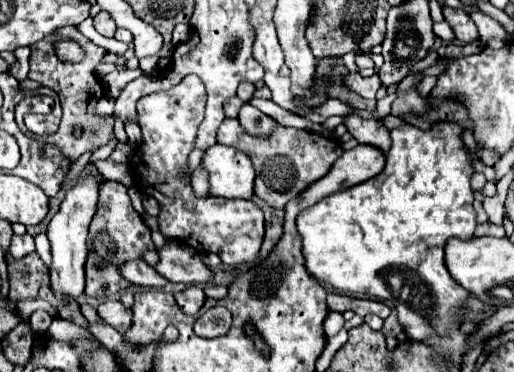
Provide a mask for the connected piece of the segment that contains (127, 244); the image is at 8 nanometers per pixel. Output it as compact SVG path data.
M107 181L101 187L99 211L91 221L89 235L87 235L87 247L89 247L89 259L85 263L85 273L87 273L85 293L89 297L105 299L109 295L115 295L119 291L133 287L129 281L125 281L119 275L119 265L127 259L139 259L143 251L153 251L155 245L151 241L149 227L143 223L141 215L133 209L125 185Z

